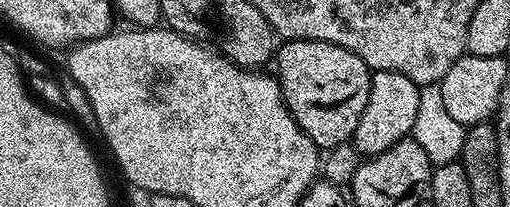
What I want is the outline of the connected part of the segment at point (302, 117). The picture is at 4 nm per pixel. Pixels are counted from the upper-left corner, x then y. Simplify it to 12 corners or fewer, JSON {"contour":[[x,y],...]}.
{"contour":[[324,41],[277,49],[283,101],[323,151],[350,142],[372,70]]}

